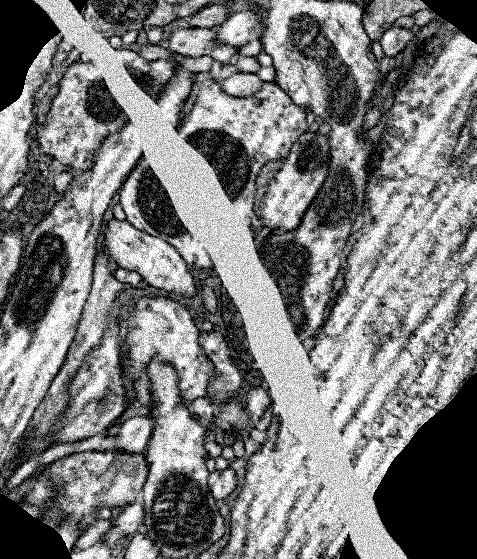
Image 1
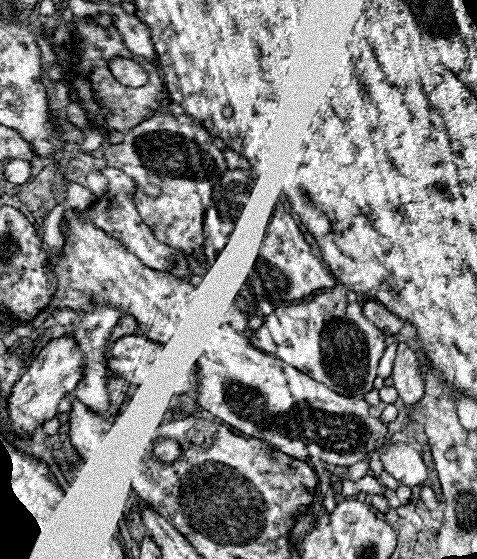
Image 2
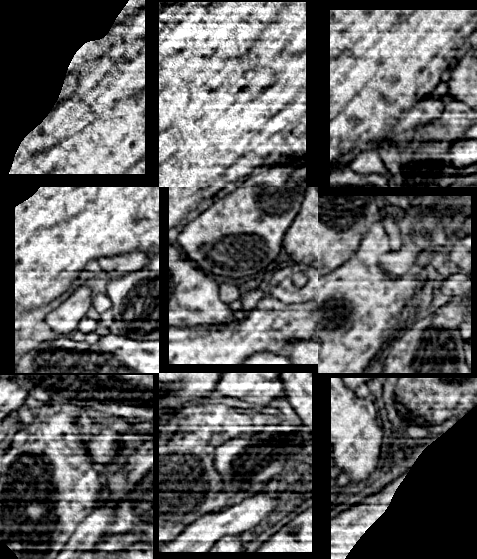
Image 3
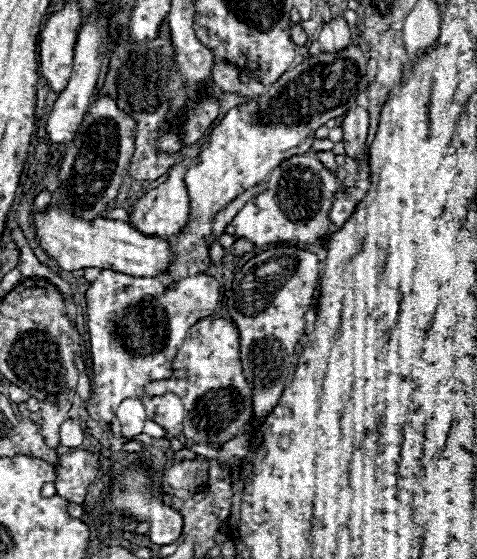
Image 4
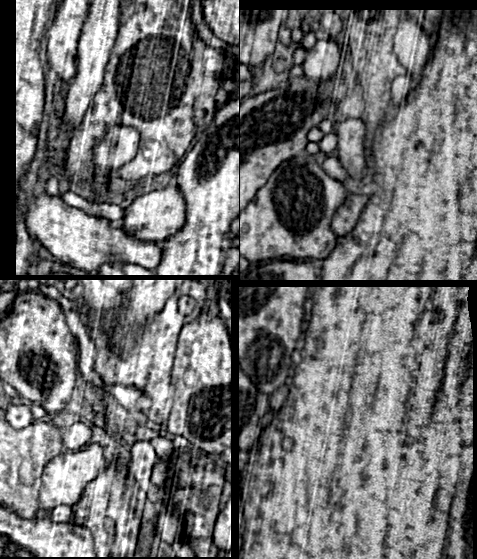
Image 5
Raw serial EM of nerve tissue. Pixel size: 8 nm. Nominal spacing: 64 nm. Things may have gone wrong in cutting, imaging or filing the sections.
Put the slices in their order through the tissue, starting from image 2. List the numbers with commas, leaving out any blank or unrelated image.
2, 5, 3, 4, 1

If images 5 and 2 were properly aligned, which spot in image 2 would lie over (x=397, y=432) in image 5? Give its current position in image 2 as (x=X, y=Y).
(x=362, y=96)

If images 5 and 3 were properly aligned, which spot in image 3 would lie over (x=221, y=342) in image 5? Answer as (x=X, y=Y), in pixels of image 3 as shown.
(x=300, y=230)

